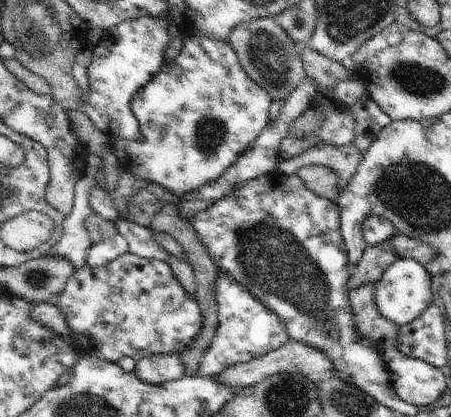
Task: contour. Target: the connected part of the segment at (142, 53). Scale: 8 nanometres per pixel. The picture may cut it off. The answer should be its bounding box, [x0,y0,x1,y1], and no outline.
[80,16,171,141]

